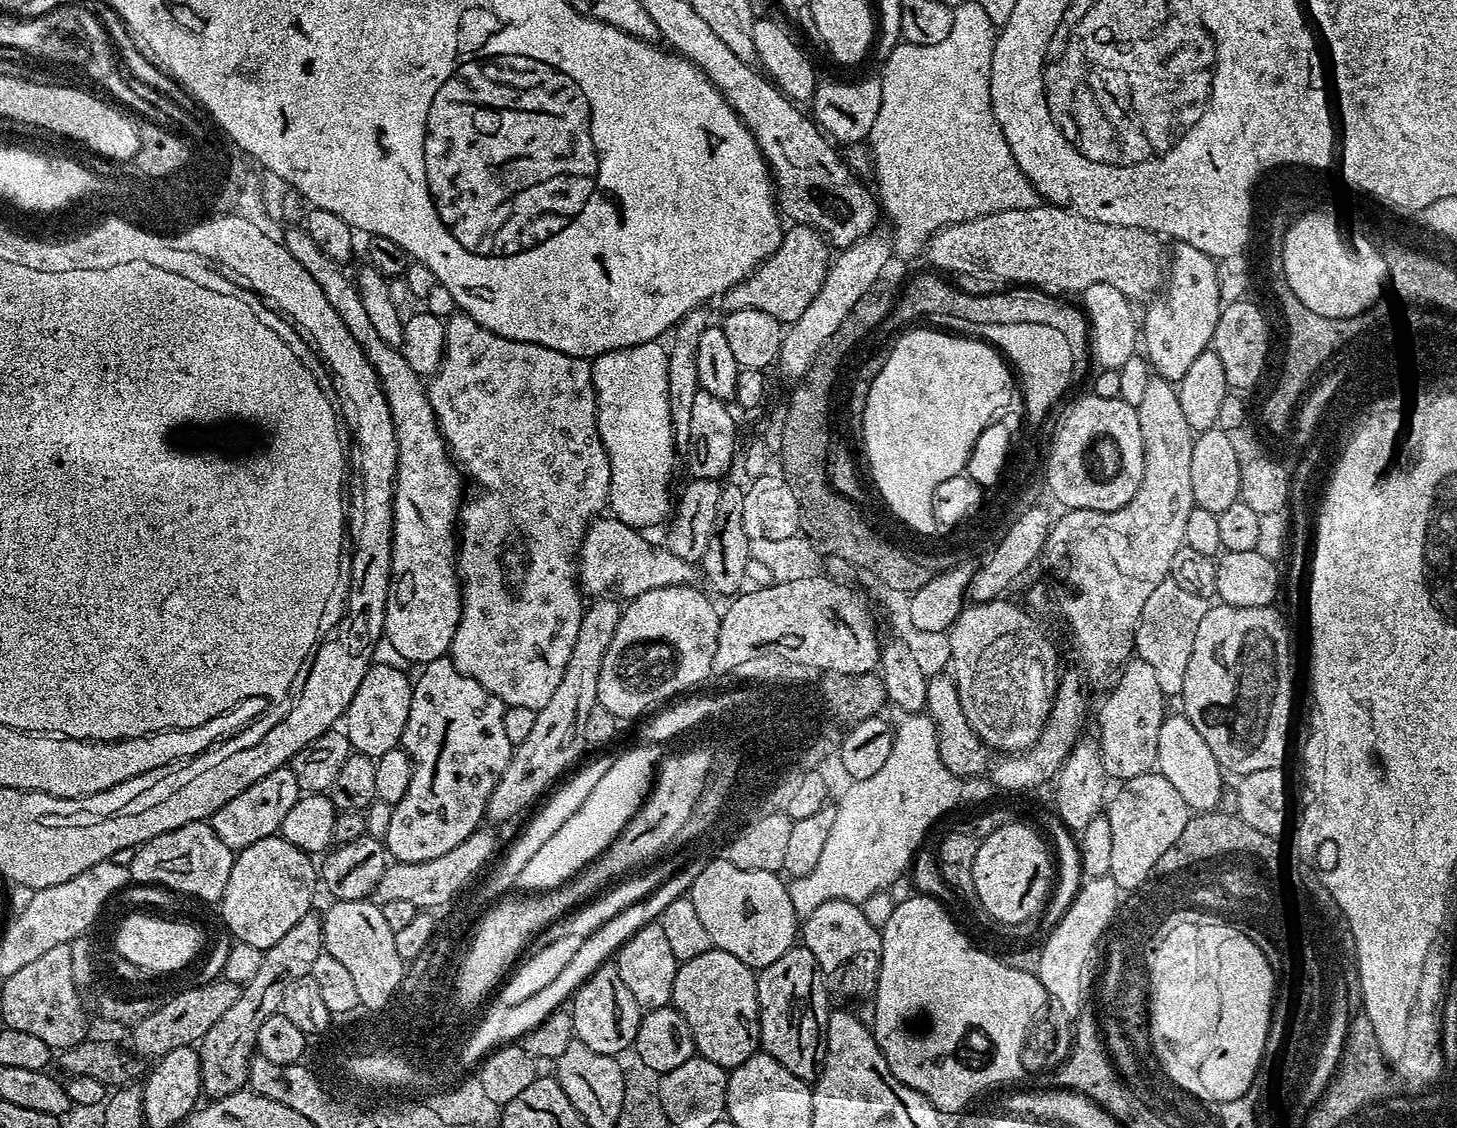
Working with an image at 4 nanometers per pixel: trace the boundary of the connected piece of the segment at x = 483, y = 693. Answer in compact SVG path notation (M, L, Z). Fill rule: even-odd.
M441 658L439 660L430 660L421 668L424 669L421 670L420 677L415 677L412 686L410 718L406 718L406 730L404 731L404 739L402 741L404 751L412 759L410 786L406 786L406 794L402 794L400 801L392 805L390 826L386 830L386 834L382 837L383 847L386 849L386 852L386 847L388 847L388 852L392 855L391 859L396 862L426 862L430 858L440 858L442 854L454 850L454 846L466 842L466 838L470 838L470 834L481 827L483 820L480 819L485 819L490 794L494 790L494 786L498 786L500 776L506 770L506 766L510 762L514 751L514 745L510 742L510 738L506 738L506 726L504 725L504 709L506 706L501 700L494 694L487 692L474 678L470 678L458 671L452 665L451 659Z

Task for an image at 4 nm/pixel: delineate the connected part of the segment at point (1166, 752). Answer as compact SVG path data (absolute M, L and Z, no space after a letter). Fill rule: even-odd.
M1182 714L1165 715L1158 730L1158 746L1155 767L1178 790L1178 794L1187 802L1189 809L1197 813L1207 813L1220 800L1220 763L1210 754L1210 746L1202 742L1202 734Z

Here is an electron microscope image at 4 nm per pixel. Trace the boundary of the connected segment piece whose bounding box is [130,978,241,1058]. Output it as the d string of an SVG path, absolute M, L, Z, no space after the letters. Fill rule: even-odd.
M217 978L209 984L200 984L197 988L185 987L180 990L180 999L176 997L165 999L161 1008L154 1014L131 1025L132 1048L137 1052L135 1055L159 1058L170 1050L195 1045L206 1034L206 1030L210 1030L210 1026L214 1026L214 1022L218 1022L218 1018L222 1018L226 1010L230 1010L230 1006L240 996L240 989L239 984Z

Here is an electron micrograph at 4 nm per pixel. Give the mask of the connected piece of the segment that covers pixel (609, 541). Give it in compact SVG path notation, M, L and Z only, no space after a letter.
M611 514L601 515L593 519L584 533L584 540L578 549L578 584L589 597L600 598L611 588L621 588L635 598L641 592L649 592L667 584L697 583L698 572L693 564L670 554L667 547L656 549L647 540L643 531L634 529L628 524L617 520Z

